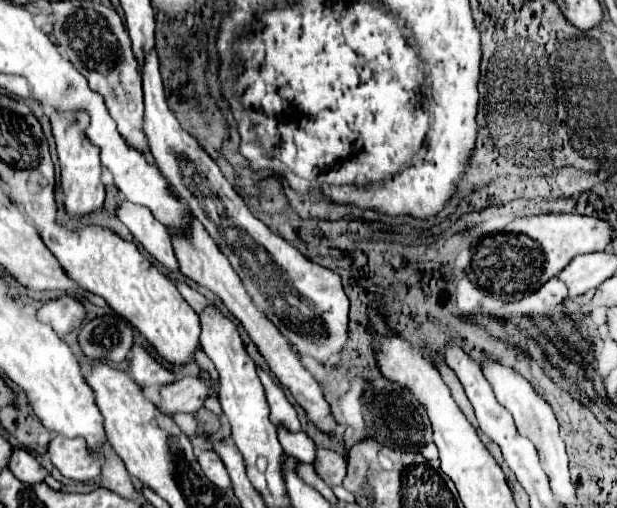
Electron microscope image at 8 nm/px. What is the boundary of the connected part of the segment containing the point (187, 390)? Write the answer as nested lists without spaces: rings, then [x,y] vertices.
[[[185,377],[159,389],[161,401],[157,403],[157,409],[171,417],[177,413],[197,413],[209,391],[211,387],[201,377]]]

